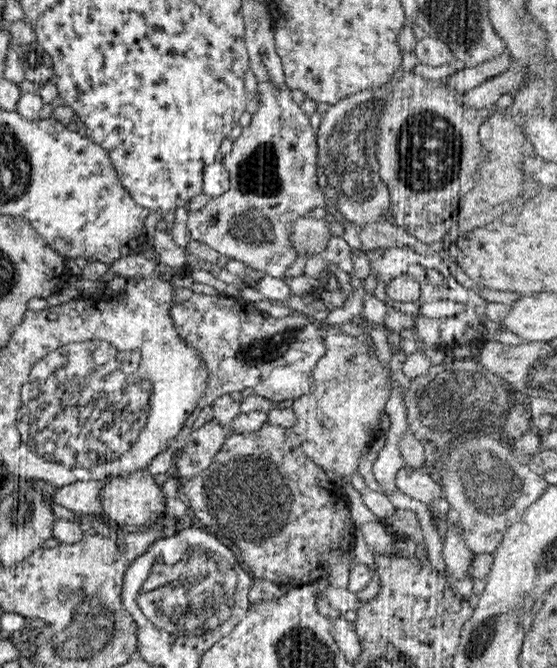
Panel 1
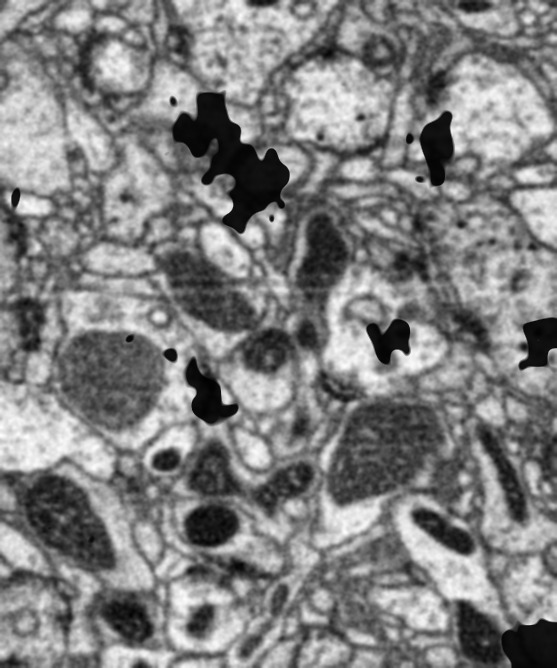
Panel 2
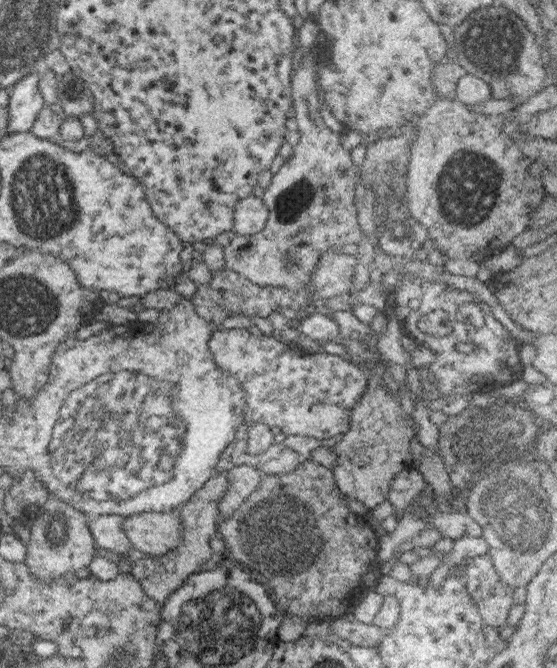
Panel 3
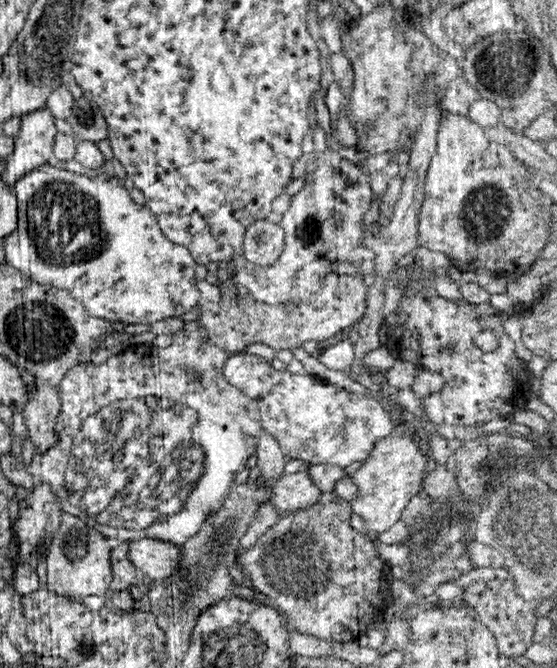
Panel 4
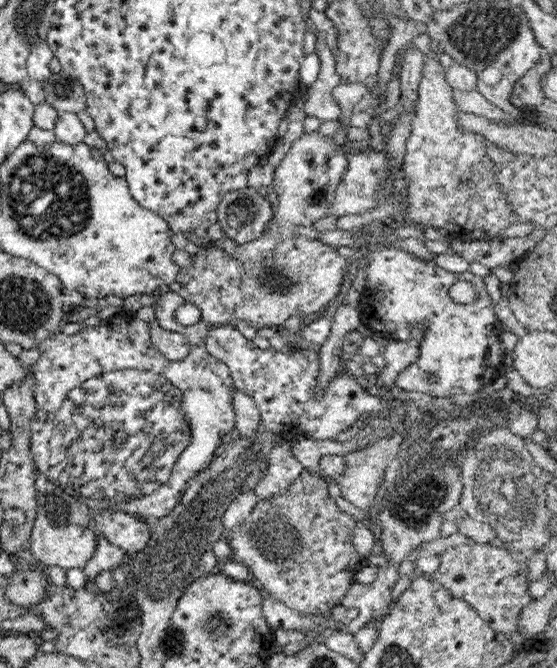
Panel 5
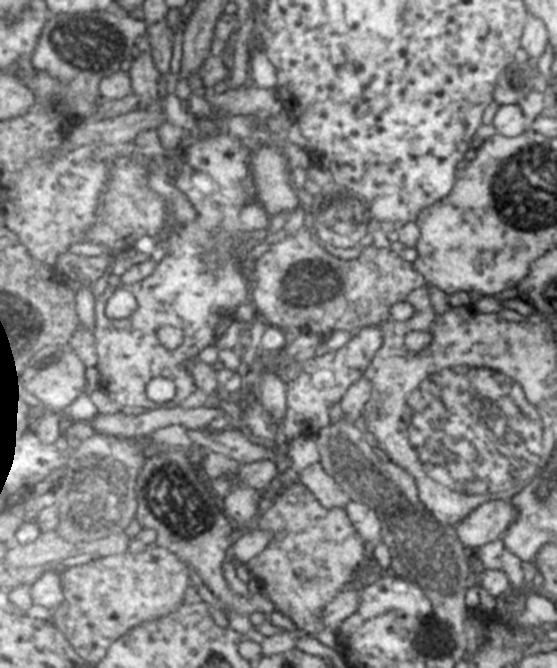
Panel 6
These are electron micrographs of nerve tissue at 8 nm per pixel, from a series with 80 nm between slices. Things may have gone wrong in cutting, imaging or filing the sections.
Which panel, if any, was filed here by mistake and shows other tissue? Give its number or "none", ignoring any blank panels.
2

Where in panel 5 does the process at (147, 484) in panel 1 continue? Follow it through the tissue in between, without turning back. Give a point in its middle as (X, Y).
(123, 531)

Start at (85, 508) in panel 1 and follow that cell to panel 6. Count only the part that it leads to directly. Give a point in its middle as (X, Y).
(494, 555)

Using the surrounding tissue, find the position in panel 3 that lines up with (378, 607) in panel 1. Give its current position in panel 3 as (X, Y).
(410, 645)

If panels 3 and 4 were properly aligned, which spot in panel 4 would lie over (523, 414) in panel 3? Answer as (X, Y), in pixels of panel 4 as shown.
(540, 442)

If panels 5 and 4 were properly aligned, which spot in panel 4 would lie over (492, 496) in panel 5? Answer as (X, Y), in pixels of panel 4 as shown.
(509, 524)

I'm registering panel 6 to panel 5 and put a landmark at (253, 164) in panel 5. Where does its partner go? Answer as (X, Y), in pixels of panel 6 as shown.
(325, 166)

